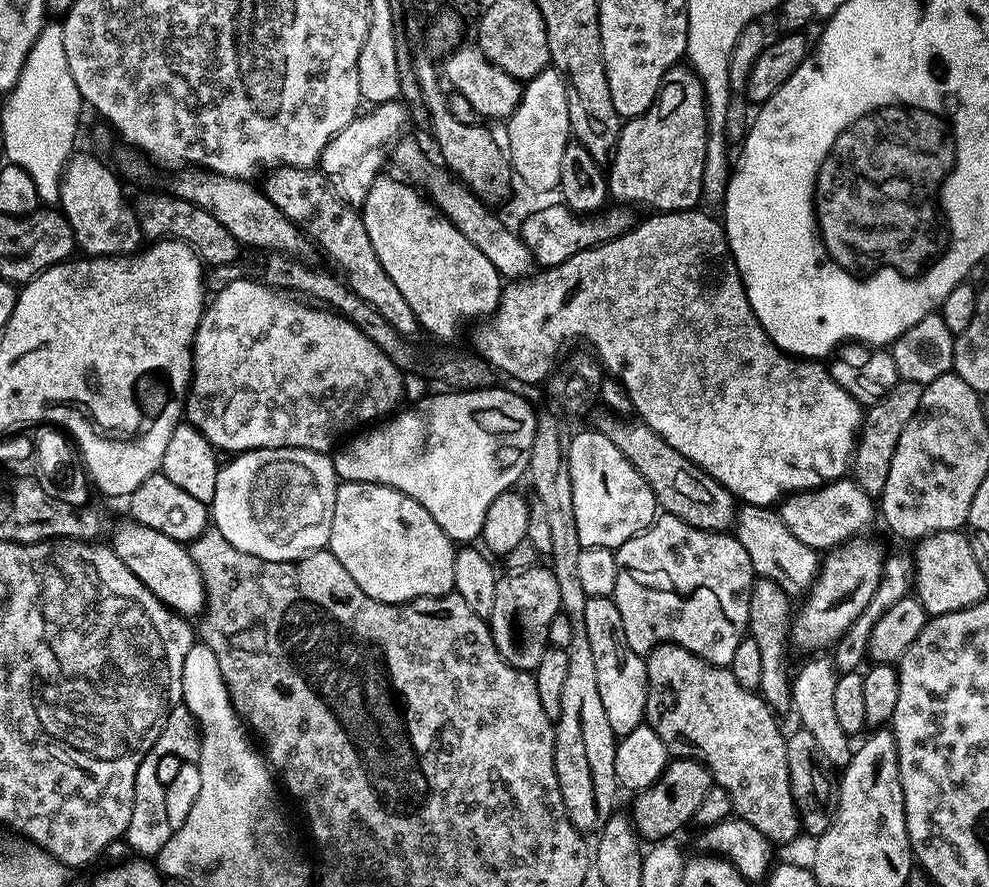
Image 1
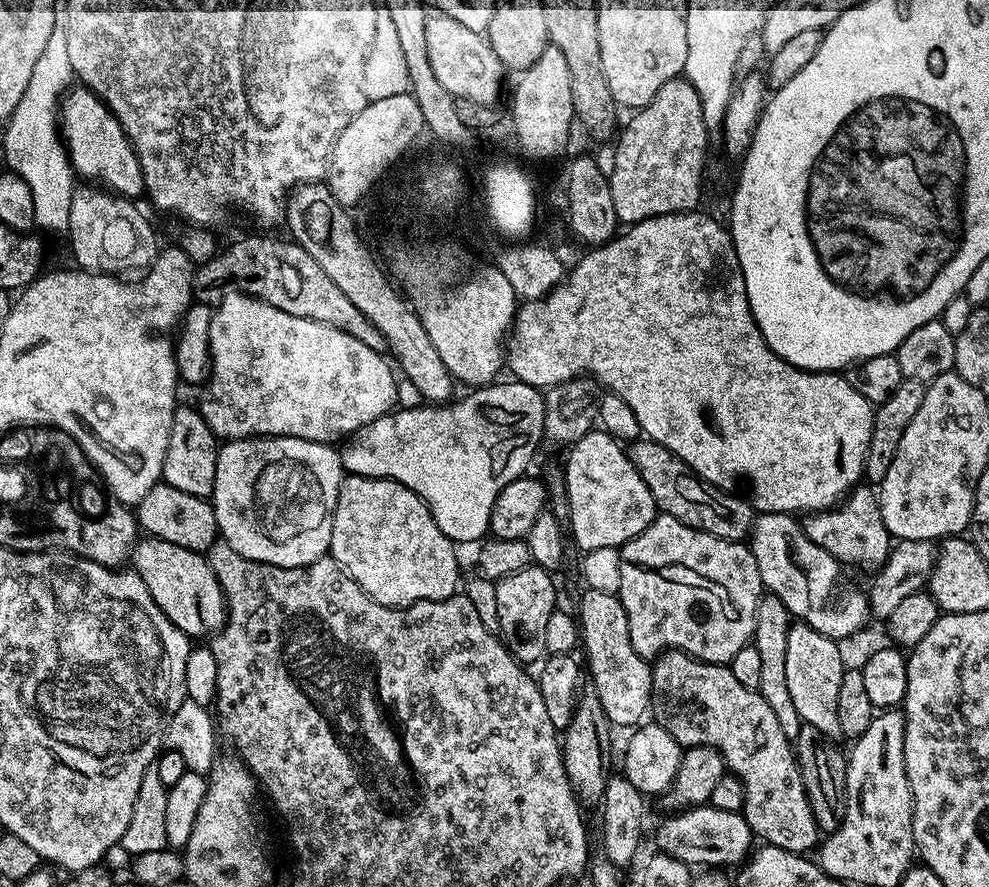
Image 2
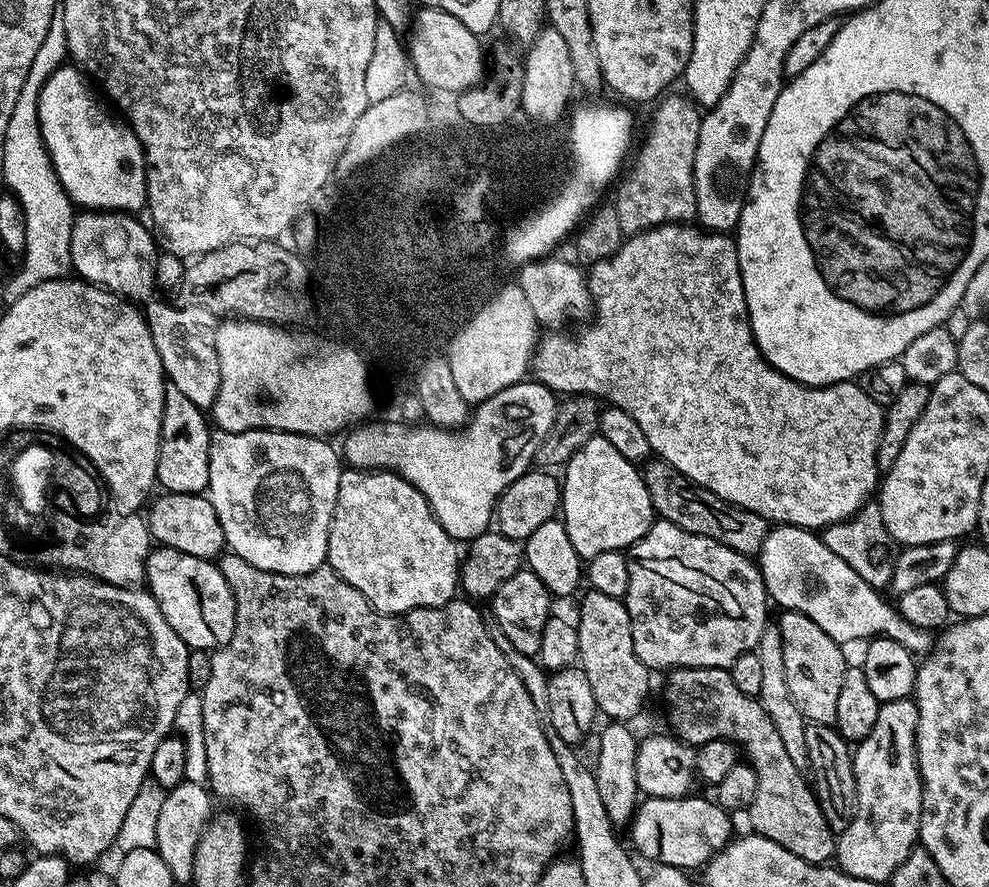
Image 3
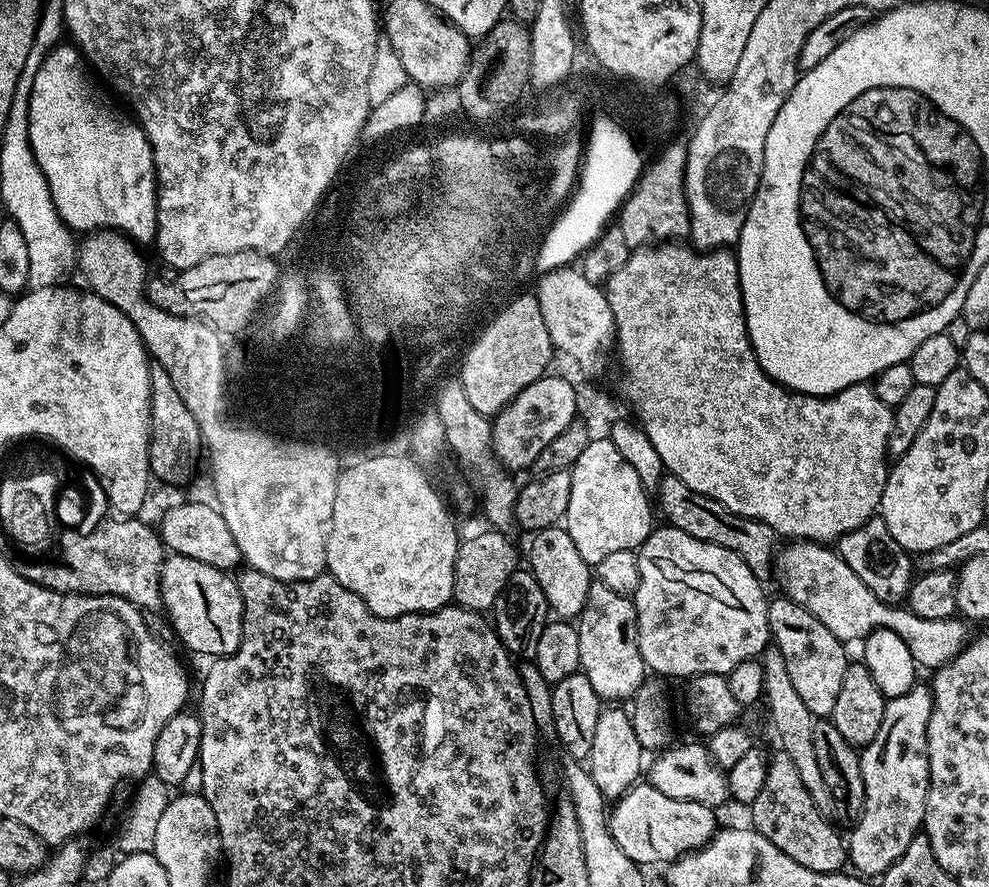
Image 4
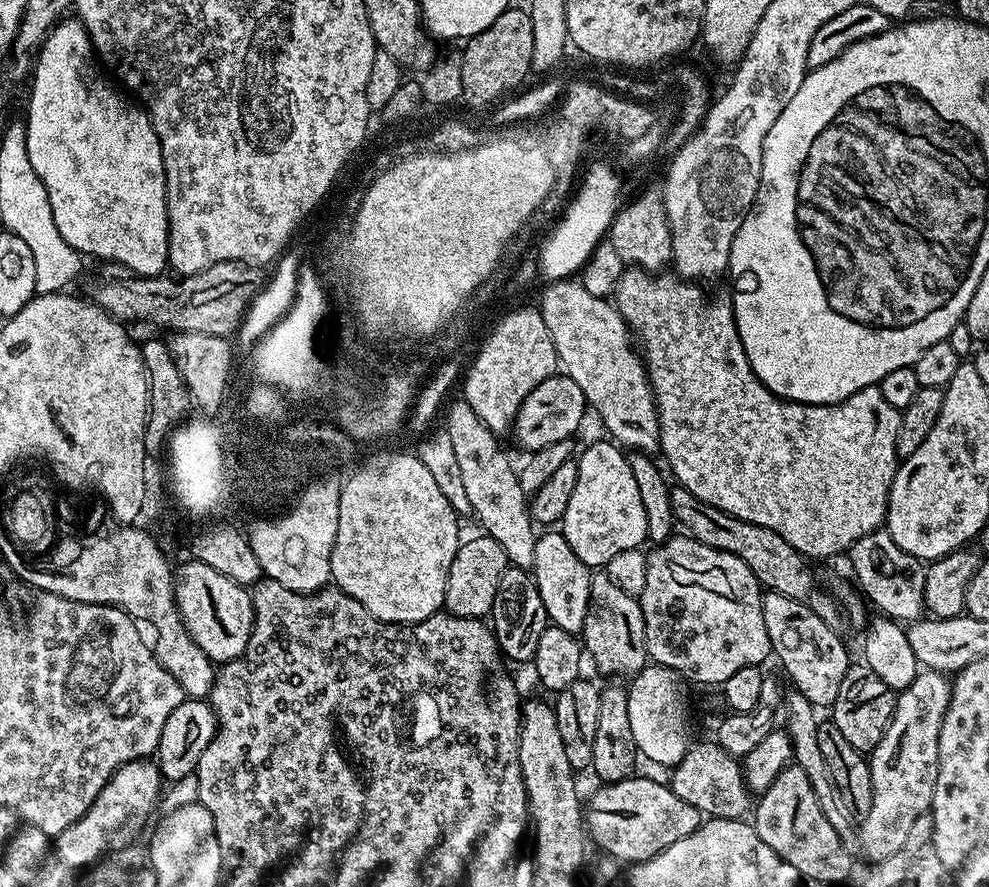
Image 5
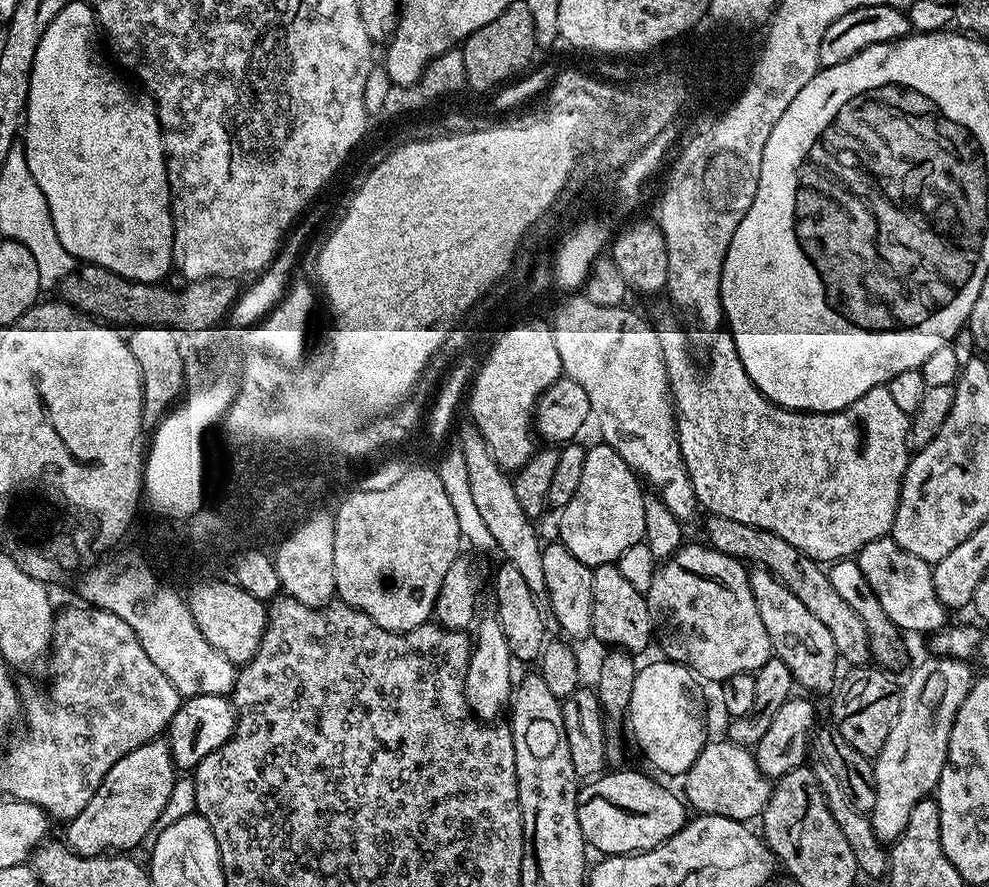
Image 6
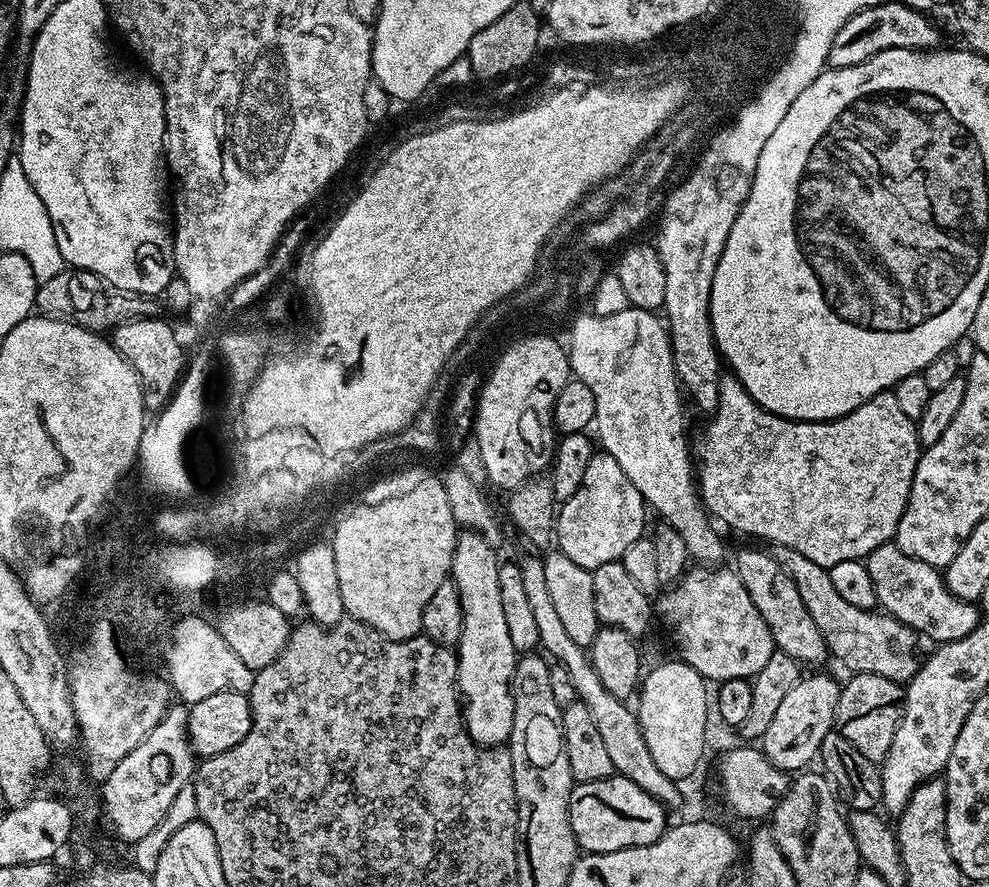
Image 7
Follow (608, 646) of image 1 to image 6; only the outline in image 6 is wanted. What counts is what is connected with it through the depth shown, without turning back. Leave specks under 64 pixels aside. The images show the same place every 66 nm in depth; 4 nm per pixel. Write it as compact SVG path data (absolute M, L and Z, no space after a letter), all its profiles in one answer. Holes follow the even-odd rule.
M615 564L592 569L592 636L613 649L637 654L654 640L654 629L645 593L634 590Z

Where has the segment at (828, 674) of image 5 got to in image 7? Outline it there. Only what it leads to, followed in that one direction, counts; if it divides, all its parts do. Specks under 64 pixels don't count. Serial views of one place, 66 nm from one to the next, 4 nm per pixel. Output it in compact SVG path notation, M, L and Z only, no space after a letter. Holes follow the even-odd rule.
M744 548L736 556L734 571L740 577L742 586L750 594L750 602L762 614L766 626L772 635L772 643L779 651L790 654L801 666L820 664L829 659L830 653L818 626L814 626L814 618L810 618L810 610L806 610L806 602L802 602L802 594L798 594L798 586L794 586L794 578L786 574L786 570L776 561L771 551L763 552L760 548Z

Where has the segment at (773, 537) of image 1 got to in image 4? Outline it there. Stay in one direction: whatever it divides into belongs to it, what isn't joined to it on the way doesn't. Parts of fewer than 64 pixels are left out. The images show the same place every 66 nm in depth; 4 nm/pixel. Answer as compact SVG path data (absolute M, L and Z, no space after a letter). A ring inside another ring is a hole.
M815 540L785 544L788 545L777 551L774 561L775 575L780 575L780 584L784 587L783 595L810 610L810 614L814 614L814 618L818 618L818 622L822 622L822 626L826 626L826 630L830 630L830 634L837 636L841 642L852 638L863 640L879 628L894 630L894 634L906 642L916 665L927 670L950 663L970 643L969 625L963 619L918 618L918 614L911 612L907 606L879 600L874 590L870 590L870 586L866 586L866 582L862 582L850 566L846 566L839 551L832 549L831 552L828 544L818 544Z

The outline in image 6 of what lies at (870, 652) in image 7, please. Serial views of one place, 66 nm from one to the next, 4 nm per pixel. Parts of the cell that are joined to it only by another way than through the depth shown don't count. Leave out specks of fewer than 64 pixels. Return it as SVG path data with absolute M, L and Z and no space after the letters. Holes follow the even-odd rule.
M709 515L707 519L704 528L708 531L707 543L711 547L741 562L764 568L778 582L782 582L782 586L786 586L786 590L790 590L790 594L798 597L806 606L806 610L810 610L810 614L814 614L814 618L818 618L818 622L822 622L822 626L830 630L830 635L834 638L836 655L843 663L845 660L845 665L864 666L869 663L869 635L862 618L858 618L858 614L850 610L848 603L834 591L827 571L817 561L802 554L798 546L790 546L786 538L778 538L778 534L770 530L746 526L746 522L734 522L734 518Z

